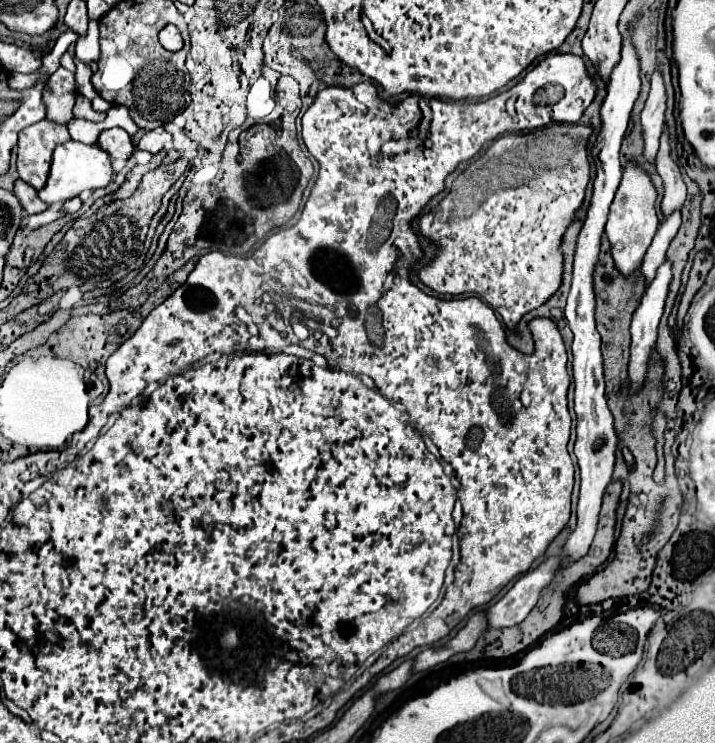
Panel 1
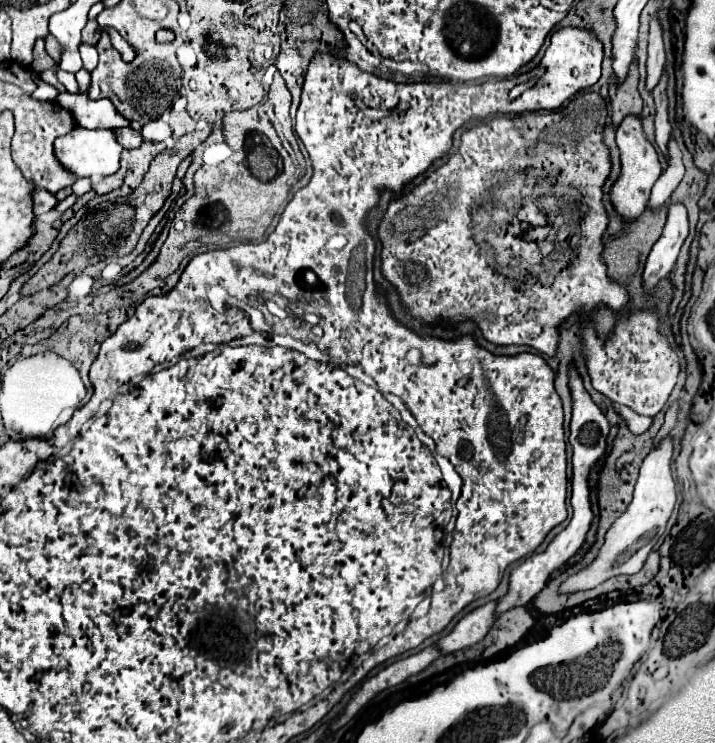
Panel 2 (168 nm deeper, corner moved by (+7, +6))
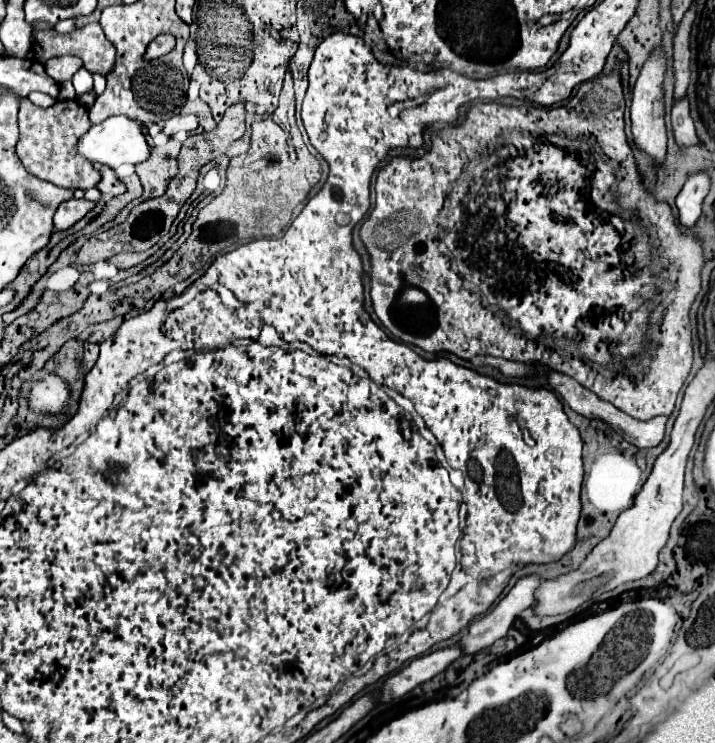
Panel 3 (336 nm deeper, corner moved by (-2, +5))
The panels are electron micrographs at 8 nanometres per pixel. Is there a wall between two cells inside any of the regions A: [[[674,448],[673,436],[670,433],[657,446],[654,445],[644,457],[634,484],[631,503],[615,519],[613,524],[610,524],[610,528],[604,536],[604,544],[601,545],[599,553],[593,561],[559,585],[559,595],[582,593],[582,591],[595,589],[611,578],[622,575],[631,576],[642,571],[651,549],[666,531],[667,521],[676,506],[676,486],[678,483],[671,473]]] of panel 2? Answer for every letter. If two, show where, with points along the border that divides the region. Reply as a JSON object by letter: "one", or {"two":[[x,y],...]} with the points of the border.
{"A":"one"}

